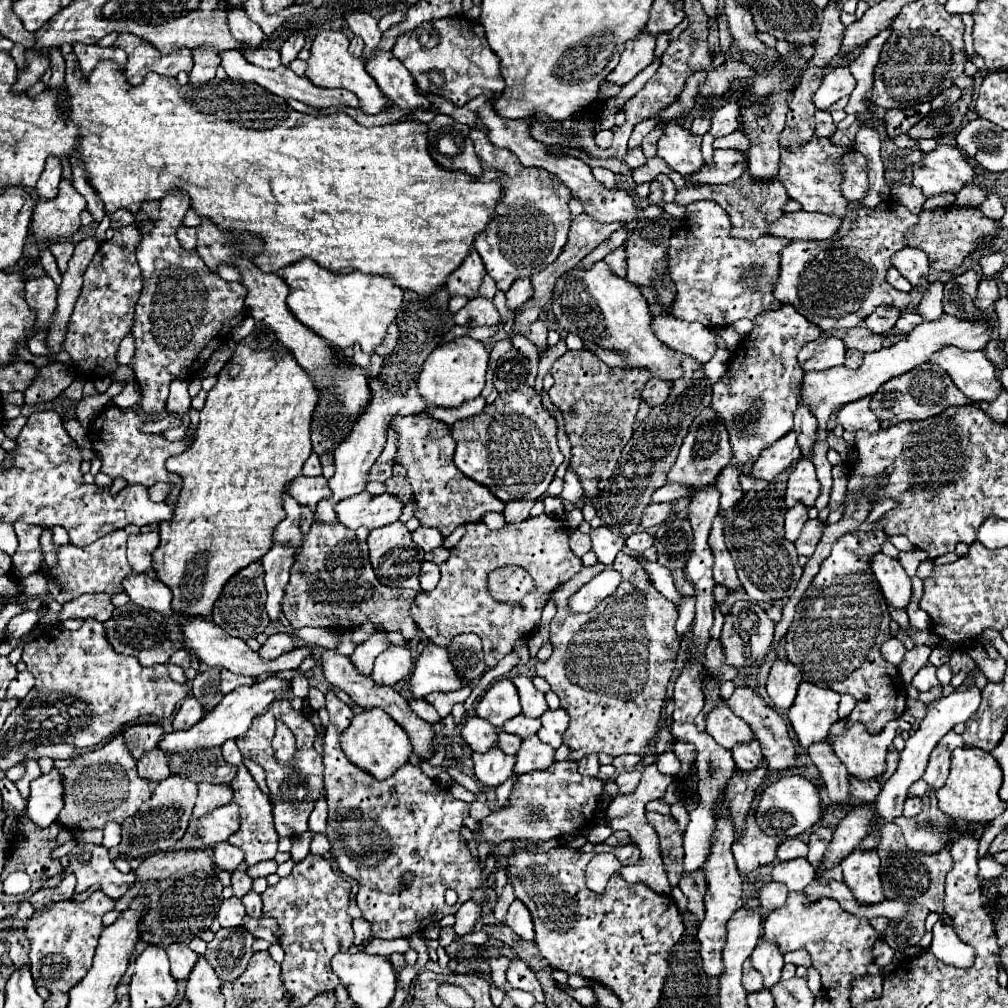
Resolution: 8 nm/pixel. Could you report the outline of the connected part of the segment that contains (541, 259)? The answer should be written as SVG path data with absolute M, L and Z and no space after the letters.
M481 126L471 130L469 136L483 166L481 180L501 178L503 182L503 196L495 208L489 228L485 234L481 232L475 238L475 250L483 258L487 274L497 282L497 288L505 292L517 278L543 270L561 254L571 222L571 212L567 208L571 190L547 170L521 166L519 158L511 150L495 148Z

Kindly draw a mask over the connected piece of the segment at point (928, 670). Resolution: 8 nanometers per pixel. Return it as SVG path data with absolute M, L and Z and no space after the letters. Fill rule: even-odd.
M925 664L925 666L915 674L915 678L911 680L911 684L913 684L919 692L927 692L929 688L939 686L939 682L937 682L937 678L935 678L935 666L933 666L933 664Z

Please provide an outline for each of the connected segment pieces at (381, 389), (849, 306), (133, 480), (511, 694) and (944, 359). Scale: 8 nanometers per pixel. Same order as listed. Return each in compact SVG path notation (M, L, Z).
M441 288L435 296L421 296L415 292L405 292L403 296L403 306L397 314L397 326L399 326L399 342L397 348L385 358L385 366L381 370L381 374L375 380L369 380L369 388L371 388L371 404L367 406L367 410L357 418L357 422L351 428L351 434L347 436L347 440L335 448L335 474L329 480L331 492L333 496L327 500L321 500L317 504L315 510L315 520L317 522L325 522L325 524L333 524L337 522L337 514L335 514L335 506L339 500L359 494L365 490L365 484L369 480L369 470L375 464L375 460L379 458L385 440L387 440L387 426L389 420L395 414L431 414L435 420L441 420L447 425L454 424L457 420L462 420L479 414L485 408L485 398L477 396L475 400L465 402L459 408L435 408L435 406L427 406L425 400L415 392L415 378L421 372L421 366L425 362L425 358L431 354L431 350L435 350L443 338L443 334L447 334L455 322L453 322L453 314L447 310L447 302L449 302L449 294L445 288Z
M887 198L877 208L861 208L859 220L841 240L793 240L781 250L781 270L773 296L781 304L795 306L801 316L813 320L821 330L853 328L879 304L903 310L911 298L907 292L893 290L885 274L891 268L891 256L905 246L905 230L917 220L905 206Z
M109 406L91 422L87 436L93 444L93 450L101 458L101 472L105 472L111 478L125 478L129 486L141 484L145 488L151 488L157 482L165 482L171 486L171 492L169 492L165 504L175 506L179 492L181 492L181 486L183 486L183 480L181 480L181 476L177 476L165 468L165 460L169 456L181 454L189 448L189 444L193 442L193 424L189 424L185 438L181 438L179 442L169 442L163 434L141 432L141 426L145 422L147 422L145 416L139 414L137 410Z
M507 678L497 680L481 698L475 714L479 718L489 720L495 728L501 728L509 718L515 718L517 714L521 714L519 696L513 682Z
M947 346L945 350L935 352L931 362L941 366L971 402L993 400L1003 390L997 370L993 362L985 358L983 350L965 352L955 346Z

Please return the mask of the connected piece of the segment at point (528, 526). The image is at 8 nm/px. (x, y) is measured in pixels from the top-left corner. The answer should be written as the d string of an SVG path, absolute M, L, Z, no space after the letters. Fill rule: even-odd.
M541 514L521 524L507 524L501 530L489 530L483 522L473 522L467 524L467 532L459 544L451 548L449 560L439 566L441 580L437 588L415 596L411 616L421 632L443 648L461 632L477 634L483 642L485 664L493 668L519 640L525 640L535 630L545 606L545 592L567 582L581 568L581 558L569 548L569 530L563 520L555 516ZM507 564L523 566L537 586L535 594L523 597L517 606L495 602L487 592L487 574Z

